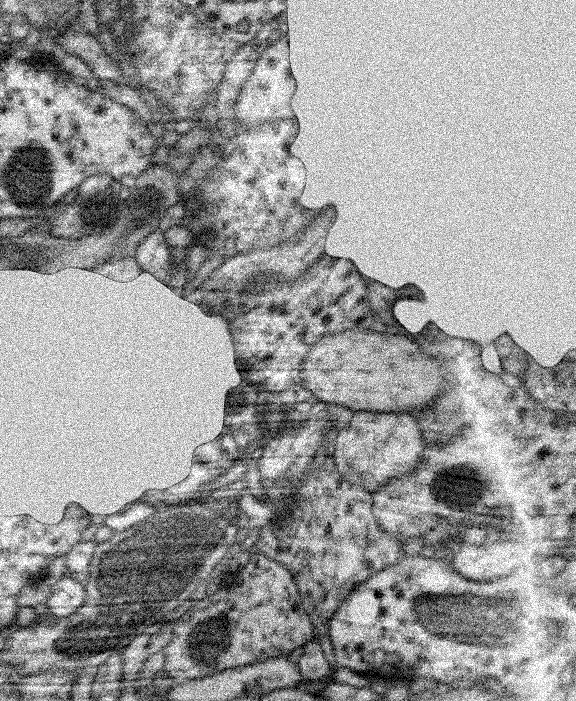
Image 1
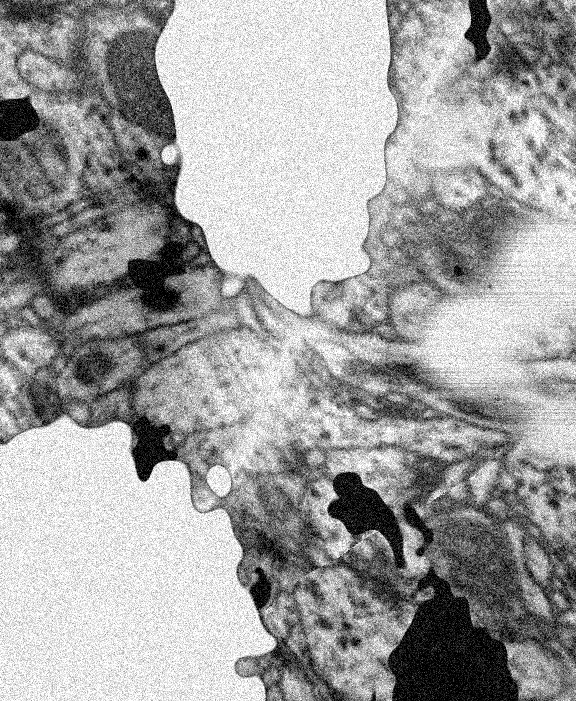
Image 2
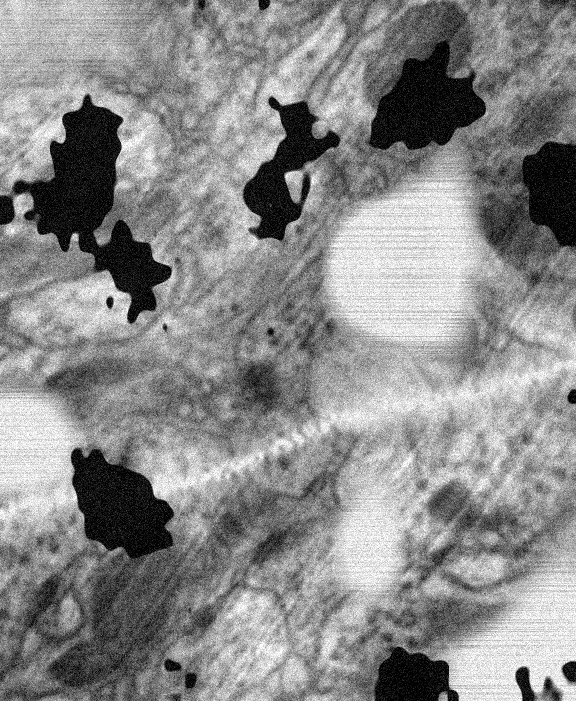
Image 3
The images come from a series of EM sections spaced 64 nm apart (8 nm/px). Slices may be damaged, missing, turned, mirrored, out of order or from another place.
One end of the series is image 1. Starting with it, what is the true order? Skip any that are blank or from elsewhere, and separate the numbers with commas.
1, 3, 2

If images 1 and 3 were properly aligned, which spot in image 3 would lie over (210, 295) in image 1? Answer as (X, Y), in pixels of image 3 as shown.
(219, 298)

